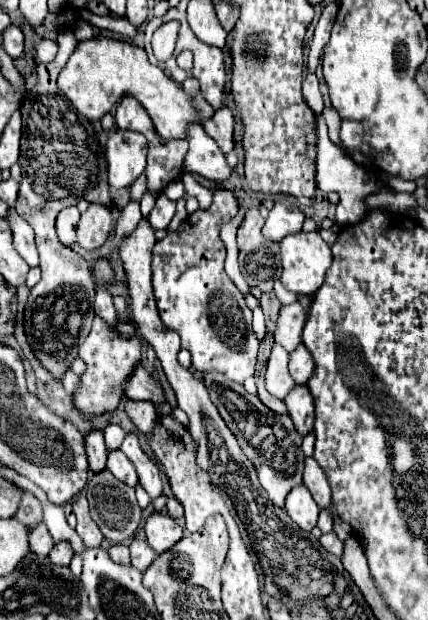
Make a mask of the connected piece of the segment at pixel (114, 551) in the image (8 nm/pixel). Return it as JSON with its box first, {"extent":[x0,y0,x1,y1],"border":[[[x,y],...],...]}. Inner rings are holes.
{"extent":[109,544,129,564],"border":[[[115,544],[109,548],[109,556],[117,562],[117,564],[129,564],[129,548],[123,544]]]}

